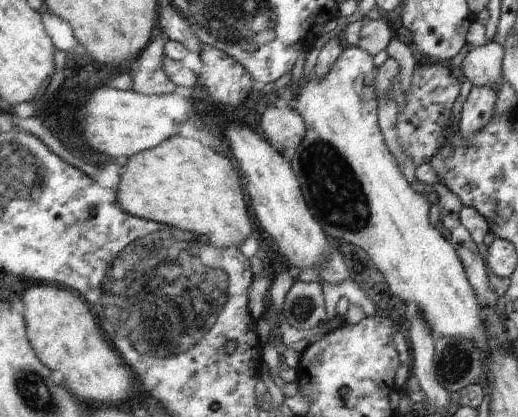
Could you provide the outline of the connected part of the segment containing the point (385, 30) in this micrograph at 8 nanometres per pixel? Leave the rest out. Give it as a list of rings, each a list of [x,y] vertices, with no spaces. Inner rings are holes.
[[[365,16],[361,20],[363,25],[357,46],[374,57],[380,51],[387,49],[389,41],[395,34],[395,29],[385,17],[372,20]]]

